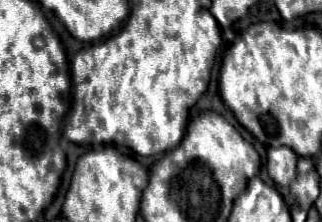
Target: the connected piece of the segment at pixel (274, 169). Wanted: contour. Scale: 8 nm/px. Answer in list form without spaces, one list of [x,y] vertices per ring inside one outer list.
[[[271,147],[267,151],[267,171],[277,185],[289,185],[295,177],[297,155],[289,147]]]

